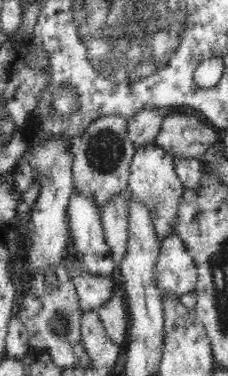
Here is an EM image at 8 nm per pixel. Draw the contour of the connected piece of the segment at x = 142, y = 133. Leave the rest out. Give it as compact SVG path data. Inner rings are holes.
M141 109L128 120L129 140L135 148L155 143L164 117L165 113L157 109Z

